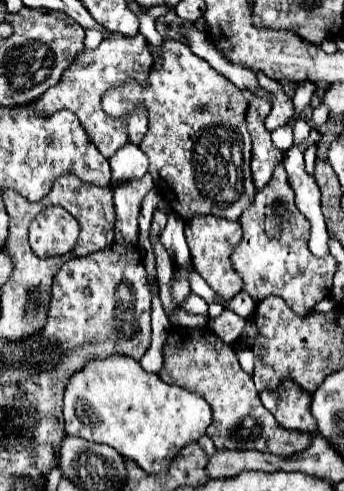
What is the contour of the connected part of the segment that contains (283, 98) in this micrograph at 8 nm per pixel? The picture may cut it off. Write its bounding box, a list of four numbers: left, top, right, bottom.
[254,71,292,131]

